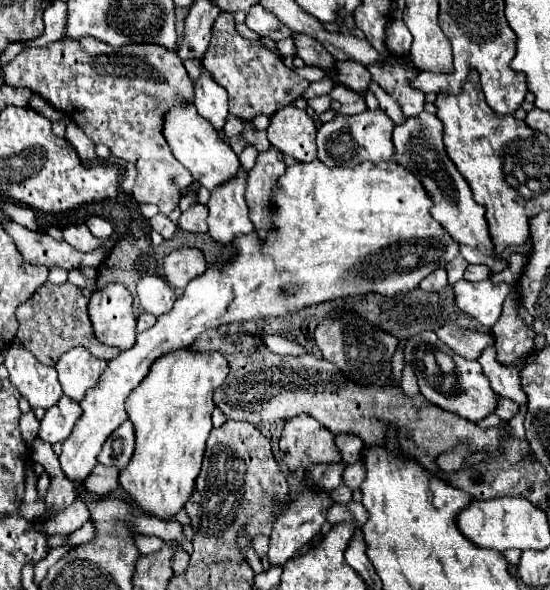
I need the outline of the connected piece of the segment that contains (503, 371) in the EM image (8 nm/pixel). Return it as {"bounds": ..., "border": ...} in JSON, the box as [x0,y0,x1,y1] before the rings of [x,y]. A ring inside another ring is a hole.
{"bounds":[478,344,526,404],"border":[[[490,344],[478,358],[478,362],[482,364],[482,372],[484,376],[490,380],[492,390],[498,396],[506,396],[512,398],[516,404],[526,404],[526,394],[520,388],[520,376],[518,370],[514,366],[508,364],[500,364],[496,360],[496,348],[494,344]]]}

